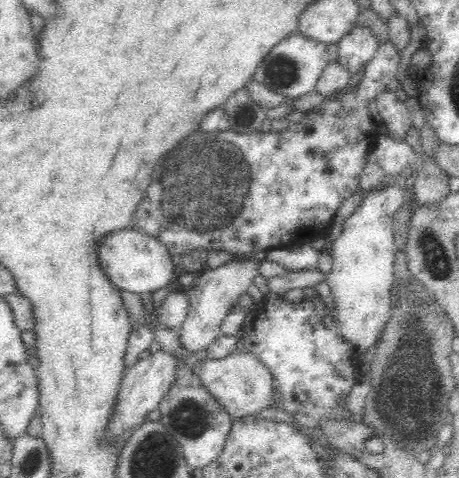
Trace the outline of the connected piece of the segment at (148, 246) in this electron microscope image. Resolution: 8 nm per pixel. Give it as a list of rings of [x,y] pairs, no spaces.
[[[131,227],[108,231],[96,244],[96,259],[106,279],[118,290],[128,290],[138,296],[172,286],[176,278],[171,257],[169,250],[158,240]]]

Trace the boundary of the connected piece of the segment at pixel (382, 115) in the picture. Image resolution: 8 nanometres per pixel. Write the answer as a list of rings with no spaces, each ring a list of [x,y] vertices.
[[[385,88],[376,93],[374,100],[379,112],[378,120],[386,124],[389,136],[404,140],[411,126],[410,115],[404,101],[398,99],[394,90]]]

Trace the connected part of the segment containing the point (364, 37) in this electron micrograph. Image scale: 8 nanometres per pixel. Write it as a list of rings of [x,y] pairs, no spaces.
[[[356,25],[336,44],[338,45],[338,61],[350,71],[350,74],[356,74],[374,58],[380,40],[375,37],[372,30]]]

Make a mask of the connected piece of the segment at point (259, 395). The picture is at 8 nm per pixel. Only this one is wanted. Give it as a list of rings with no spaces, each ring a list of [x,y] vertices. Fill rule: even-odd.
[[[243,348],[237,349],[221,359],[198,360],[192,366],[192,373],[200,378],[211,397],[233,418],[254,415],[264,408],[271,408],[273,393],[272,377],[258,357]]]

